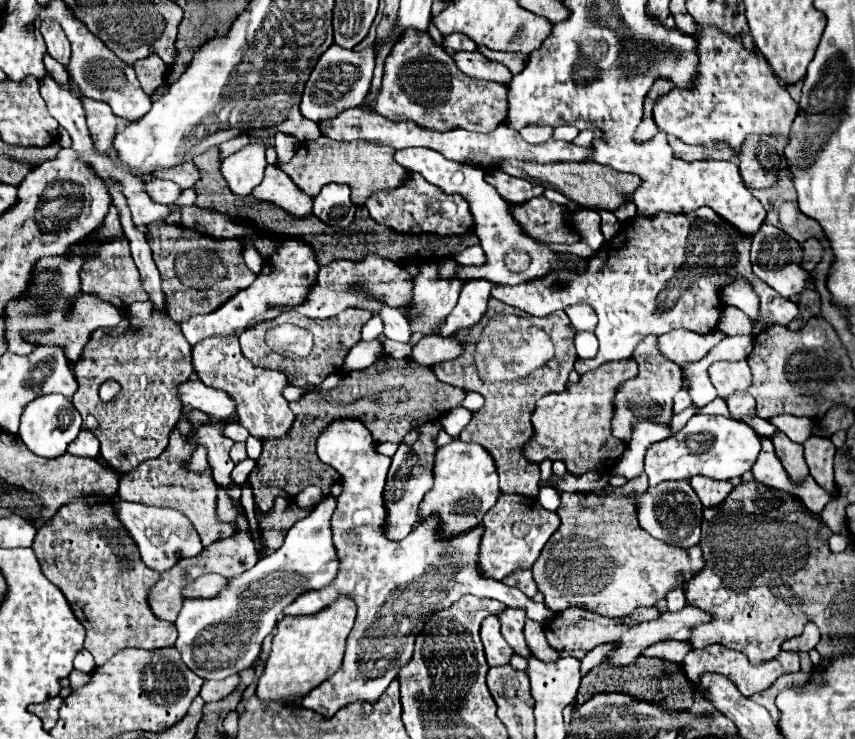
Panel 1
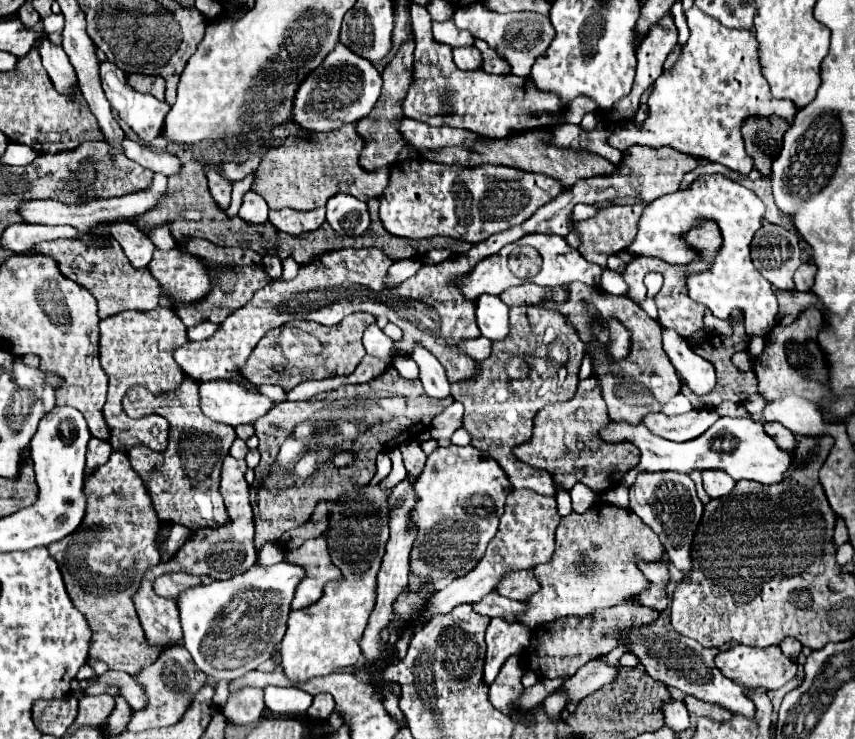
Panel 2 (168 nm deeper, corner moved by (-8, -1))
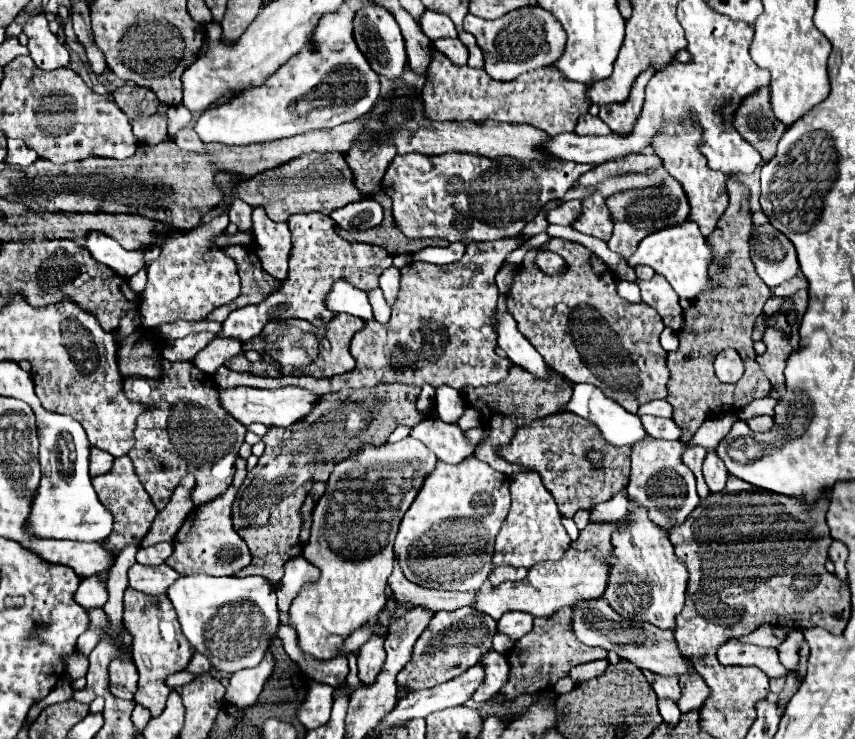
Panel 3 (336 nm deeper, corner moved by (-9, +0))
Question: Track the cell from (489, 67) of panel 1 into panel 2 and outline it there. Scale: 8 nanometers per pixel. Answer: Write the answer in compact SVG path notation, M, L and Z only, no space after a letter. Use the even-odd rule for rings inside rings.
M470 45L470 47L454 47L452 49L452 57L454 57L456 67L464 69L464 71L480 69L480 63L482 63L480 51L474 45Z

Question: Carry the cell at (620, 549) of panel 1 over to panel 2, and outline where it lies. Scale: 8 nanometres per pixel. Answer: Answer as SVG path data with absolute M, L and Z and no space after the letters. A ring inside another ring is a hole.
M600 503L582 515L570 513L556 529L556 549L552 559L534 567L540 591L526 599L526 611L518 613L518 621L536 629L536 625L556 621L558 617L588 615L596 607L612 607L634 599L642 589L650 587L636 561L656 561L664 555L656 533L632 511Z

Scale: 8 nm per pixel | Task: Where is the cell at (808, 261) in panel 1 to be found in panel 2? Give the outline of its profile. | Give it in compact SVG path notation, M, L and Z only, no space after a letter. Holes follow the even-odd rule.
M804 261L794 273L794 289L796 291L810 291L810 287L814 283L814 273L816 273L816 269L812 265L808 265L808 261Z

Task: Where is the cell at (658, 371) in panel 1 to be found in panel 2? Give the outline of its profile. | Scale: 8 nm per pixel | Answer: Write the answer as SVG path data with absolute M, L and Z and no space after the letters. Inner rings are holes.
M570 283L566 285L570 289L570 301L562 305L562 309L554 309L554 305L548 305L546 309L552 309L560 313L574 329L578 331L582 343L584 343L584 353L592 341L600 343L600 349L592 355L592 373L600 377L602 381L602 397L608 405L608 415L614 421L628 421L628 423L640 423L646 413L660 411L660 407L672 399L680 391L680 377L670 365L670 359L666 357L662 349L662 331L660 325L650 319L634 301L628 297L614 297L606 293L602 287L590 289L590 285L582 283ZM588 305L592 305L598 311L598 317L592 317L588 313ZM608 317L614 317L616 321L622 321L626 329L630 329L630 353L622 361L606 361L606 345L610 345L610 333L606 329Z

